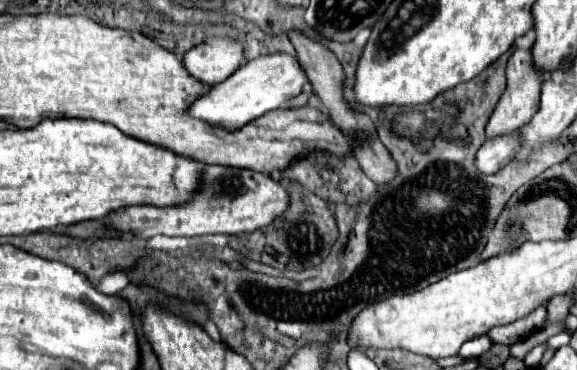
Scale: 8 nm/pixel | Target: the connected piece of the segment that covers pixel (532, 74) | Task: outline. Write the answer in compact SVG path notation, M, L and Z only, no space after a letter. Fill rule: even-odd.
M517 49L507 63L507 89L487 123L487 137L511 133L513 129L519 129L521 125L529 123L533 119L535 111L539 111L539 95L541 95L543 81L545 81L543 71L539 71L539 67L535 67L531 49Z

